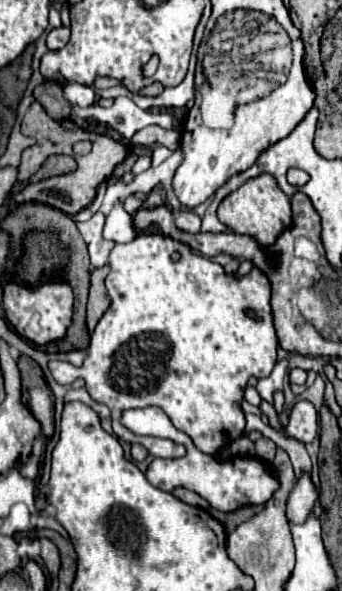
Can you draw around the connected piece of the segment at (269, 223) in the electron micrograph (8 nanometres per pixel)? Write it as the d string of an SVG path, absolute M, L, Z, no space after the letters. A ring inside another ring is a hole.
M262 173L258 177L248 179L242 187L232 191L218 207L218 219L236 233L248 233L256 237L262 245L274 243L274 239L280 235L280 231L290 225L292 213L290 213L290 199L284 195L284 191L278 187L276 179L270 173Z

